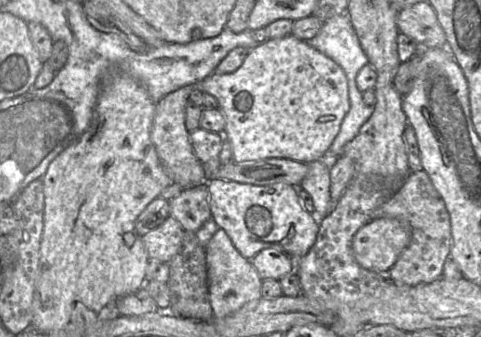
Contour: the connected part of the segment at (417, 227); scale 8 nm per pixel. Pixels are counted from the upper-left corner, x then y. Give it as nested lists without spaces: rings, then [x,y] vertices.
[[[425,170],[410,172],[402,186],[390,195],[376,210],[374,219],[395,218],[407,222],[411,228],[411,239],[409,245],[399,256],[395,264],[387,273],[388,278],[398,284],[415,286],[419,284],[431,283],[442,276],[444,263],[450,256],[451,250],[451,224],[450,216],[445,203],[432,184]]]

